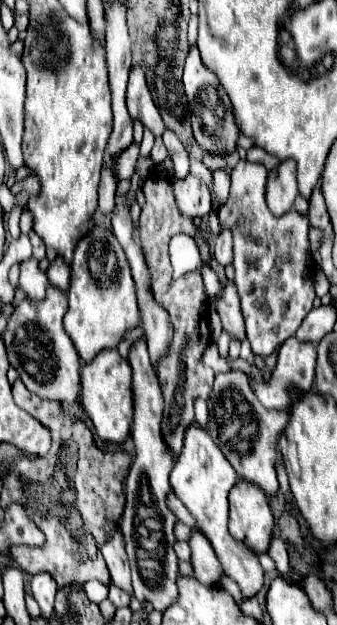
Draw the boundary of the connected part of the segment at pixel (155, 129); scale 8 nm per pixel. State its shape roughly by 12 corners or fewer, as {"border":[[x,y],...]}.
{"border":[[133,66],[127,110],[155,136],[165,124],[147,88],[145,72]]}

